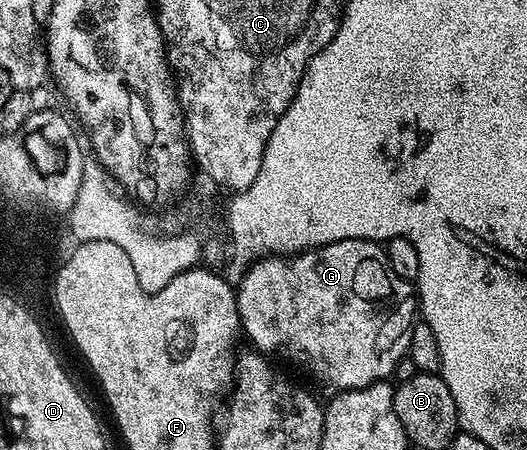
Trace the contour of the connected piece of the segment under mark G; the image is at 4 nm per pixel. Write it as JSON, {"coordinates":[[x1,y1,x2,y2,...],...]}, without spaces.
{"coordinates":[[346,239,335,241,329,245,321,245,318,249,310,249,303,253,289,256,285,259,280,255,264,255,253,260,247,266,244,273,244,282,235,286,236,302,238,303,238,315,243,336,252,340,251,348,264,355,272,355,275,349,284,349,284,353,292,361,305,365,314,376,328,385,333,385,333,390,361,389,371,385,373,381,383,381,392,377,394,367,406,356,412,327,418,317,418,293,413,282,399,278,394,273,388,262,388,254,383,244,375,241,360,241,358,239]]}

